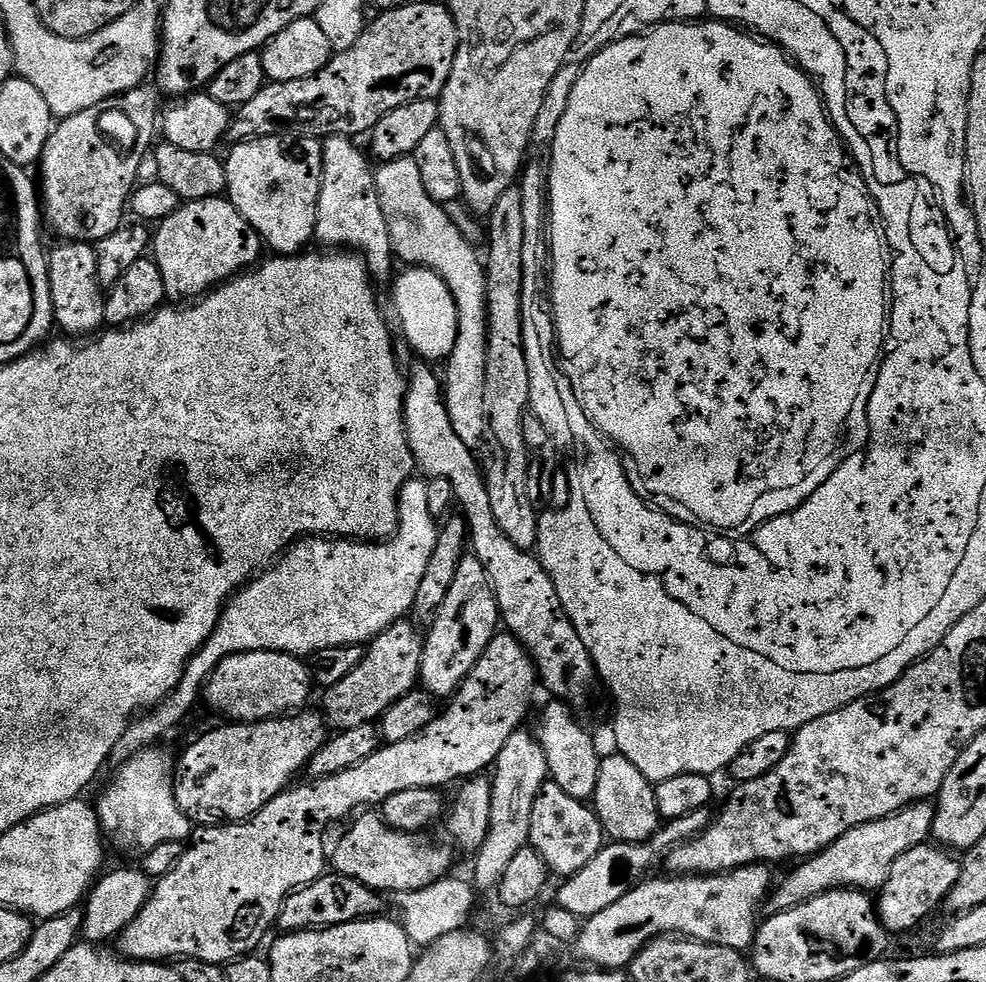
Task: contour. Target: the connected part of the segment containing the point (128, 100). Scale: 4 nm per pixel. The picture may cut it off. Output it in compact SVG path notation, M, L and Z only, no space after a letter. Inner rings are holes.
M145 82L120 96L111 96L100 102L98 108L82 110L78 114L59 121L52 137L46 142L44 155L40 158L39 167L44 168L44 184L42 180L42 216L45 221L52 220L52 228L64 242L95 242L106 238L106 234L114 234L114 230L123 227L124 214L127 215L132 193L140 178L138 174L142 166L144 154L153 147L154 136L158 134L158 125L162 107L162 93L152 82ZM121 108L136 124L138 138L136 147L131 151L122 151L109 140L99 128L101 112Z

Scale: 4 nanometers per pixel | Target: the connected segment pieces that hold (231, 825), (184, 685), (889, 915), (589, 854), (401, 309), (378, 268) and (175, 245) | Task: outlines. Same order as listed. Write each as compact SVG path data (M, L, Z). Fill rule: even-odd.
M504 630L493 636L482 658L478 658L474 670L454 697L455 702L452 703L460 704L450 705L445 712L443 709L421 732L406 738L406 742L385 743L377 752L370 754L370 758L358 762L358 766L350 766L350 770L313 779L310 784L297 783L247 820L220 822L212 826L216 828L197 827L190 843L181 851L178 862L155 881L152 896L138 918L120 932L119 955L137 962L172 962L172 959L183 958L224 966L255 953L264 935L279 921L280 911L289 894L325 875L324 831L331 824L344 819L347 821L365 806L383 805L390 794L399 794L401 790L443 789L444 784L452 784L455 780L464 782L487 773L495 765L498 754L502 754L502 746L506 746L513 734L521 731L523 724L520 723L528 716L535 688L538 688L538 677L532 656L511 632Z
M413 478L408 480L402 486L400 491L400 525L396 527L393 536L389 536L383 542L365 542L363 540L350 540L347 538L325 538L323 536L309 536L301 538L281 555L280 559L275 561L271 566L263 569L259 574L252 577L227 604L224 605L224 612L220 616L220 621L216 629L210 634L210 638L206 641L198 651L190 658L190 662L184 671L184 677L178 682L178 686L169 696L151 709L147 714L141 715L127 730L126 734L122 734L122 738L118 738L118 746L114 746L114 750L110 754L108 764L119 766L129 760L131 756L135 756L137 752L155 745L156 738L160 738L167 734L171 728L176 728L184 720L184 715L195 706L196 700L201 699L204 683L210 678L210 674L218 666L218 662L222 662L224 656L229 656L232 652L253 652L254 650L270 650L271 652L289 652L292 656L308 658L313 653L320 650L326 650L330 647L344 647L347 644L367 645L378 634L382 634L392 624L397 624L399 620L405 619L412 612L412 603L416 600L418 586L422 586L422 577L426 575L426 566L430 566L430 558L434 558L436 547L440 541L440 528L438 527L438 518L434 514L430 514L430 490L428 489L428 480L424 478Z
M929 842L906 850L906 854L894 862L890 878L878 892L878 915L889 933L908 932L918 927L936 907L943 905L960 873L961 861L952 856L955 855L951 851Z
M546 782L534 798L534 810L530 814L530 847L546 862L549 873L567 878L578 874L604 849L606 837L604 827L595 811L585 801L570 798L562 786Z
M412 266L404 271L408 272L402 273L401 276L399 273L391 285L400 328L404 331L409 346L420 355L417 357L428 362L447 361L458 338L458 310L454 306L454 298L446 282L442 282L442 278L438 278L438 274L434 274L429 268Z
M329 136L323 141L322 186L316 211L317 241L321 240L332 250L351 250L359 255L368 267L373 281L391 281L394 276L392 264L392 239L378 198L376 173L371 159L359 148L355 139L347 136ZM372 163L372 164L371 164Z
M215 196L181 203L174 214L159 221L150 252L158 270L162 270L165 297L172 302L192 302L251 269L261 259L260 248L260 235L242 218L232 201Z

